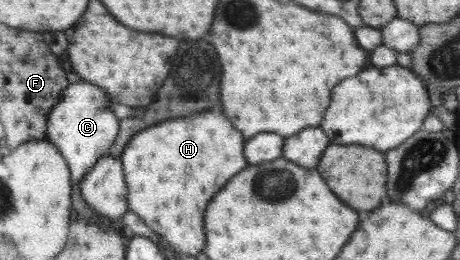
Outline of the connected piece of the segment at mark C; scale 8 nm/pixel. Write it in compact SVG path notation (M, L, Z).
M80 79L64 89L62 99L49 113L46 135L64 156L73 184L80 183L82 176L98 162L98 158L109 151L118 135L119 123L110 108L106 90L98 85Z

